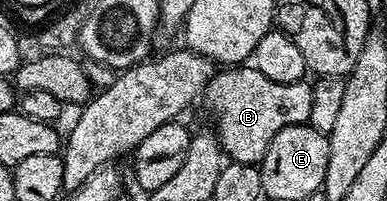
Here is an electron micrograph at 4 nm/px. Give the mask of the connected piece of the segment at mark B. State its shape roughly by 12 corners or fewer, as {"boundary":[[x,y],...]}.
{"boundary":[[221,68],[203,102],[234,162],[260,163],[311,116],[312,85]]}

